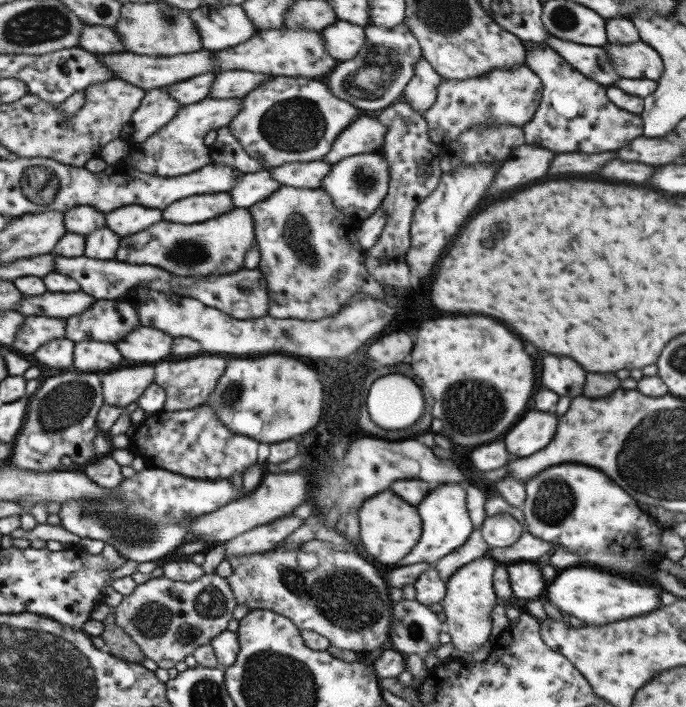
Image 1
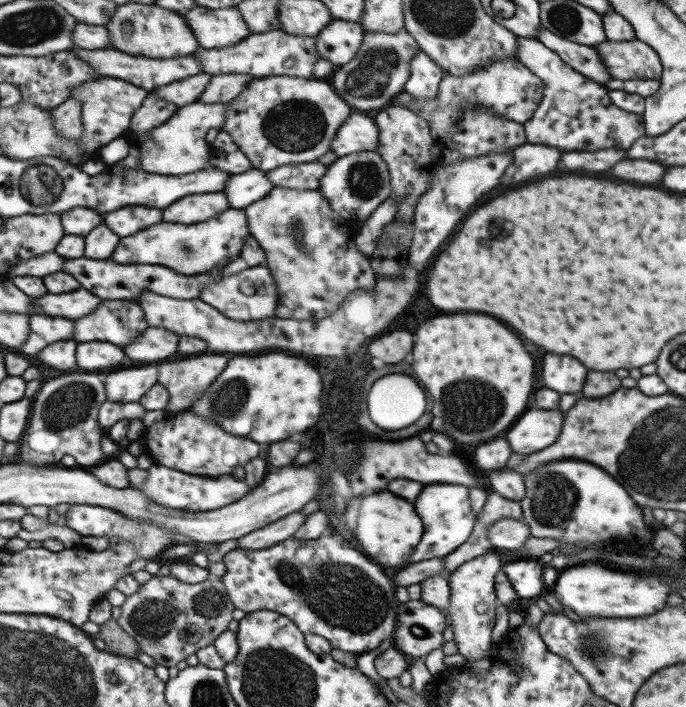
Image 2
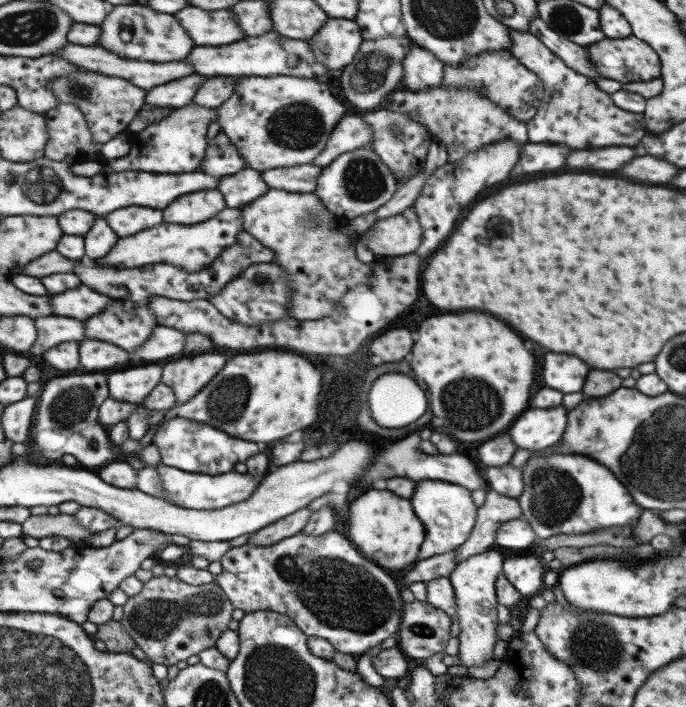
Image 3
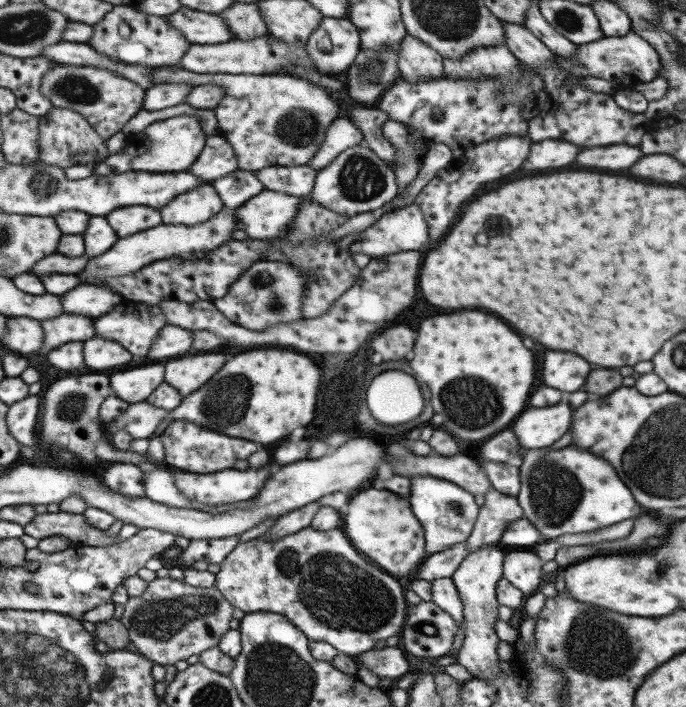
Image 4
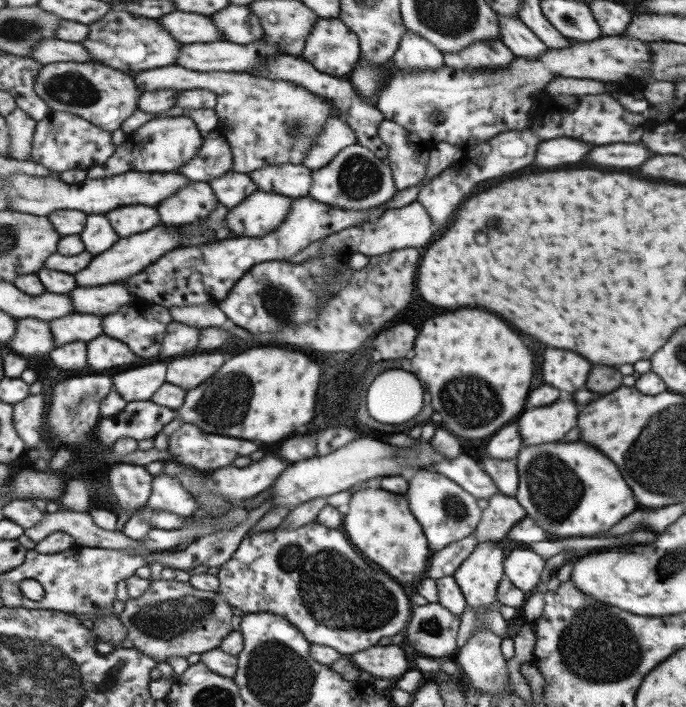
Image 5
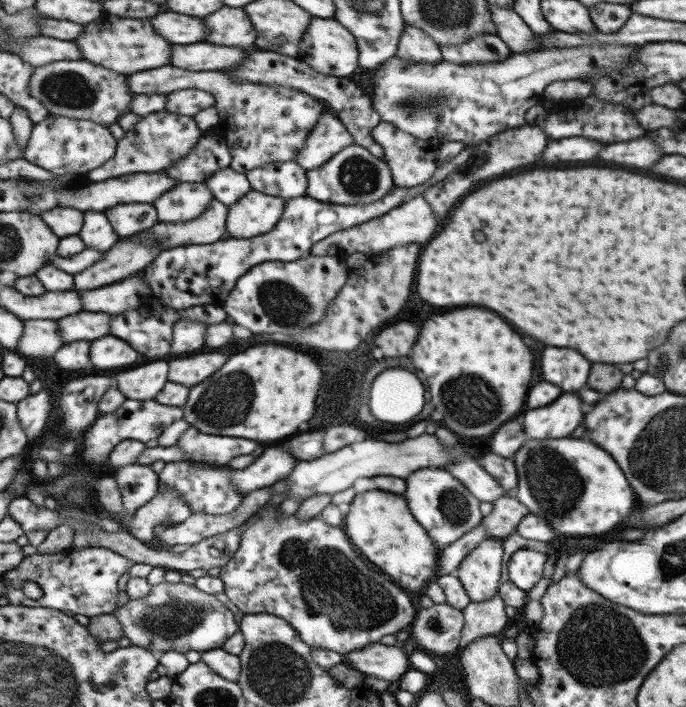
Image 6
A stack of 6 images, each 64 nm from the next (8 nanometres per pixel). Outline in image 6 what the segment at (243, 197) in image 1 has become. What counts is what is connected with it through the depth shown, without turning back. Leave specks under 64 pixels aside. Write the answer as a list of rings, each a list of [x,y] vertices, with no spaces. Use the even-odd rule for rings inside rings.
[[[222,168],[217,172],[212,172],[211,176],[205,180],[205,184],[211,190],[213,198],[223,204],[237,202],[250,189],[244,173],[235,172],[231,168]]]

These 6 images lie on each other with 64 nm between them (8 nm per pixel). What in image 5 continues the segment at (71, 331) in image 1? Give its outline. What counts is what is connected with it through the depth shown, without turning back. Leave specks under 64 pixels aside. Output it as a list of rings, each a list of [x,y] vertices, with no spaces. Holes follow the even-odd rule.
[[[133,301],[115,314],[103,318],[103,334],[113,336],[129,346],[129,350],[143,358],[159,354],[165,328],[171,322],[169,310],[157,304],[143,306],[144,302]]]

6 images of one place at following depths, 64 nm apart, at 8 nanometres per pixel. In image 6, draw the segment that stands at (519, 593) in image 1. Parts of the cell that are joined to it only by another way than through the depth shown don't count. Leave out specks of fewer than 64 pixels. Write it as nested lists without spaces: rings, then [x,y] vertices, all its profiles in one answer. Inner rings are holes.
[[[526,548],[514,551],[505,566],[507,576],[517,588],[528,591],[542,577],[547,554]]]

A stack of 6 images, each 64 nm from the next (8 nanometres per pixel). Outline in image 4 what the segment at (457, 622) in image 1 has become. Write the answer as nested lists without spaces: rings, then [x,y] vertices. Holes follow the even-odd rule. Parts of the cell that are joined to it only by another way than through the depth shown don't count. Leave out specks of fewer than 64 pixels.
[[[483,546],[477,552],[467,554],[450,576],[455,585],[461,606],[462,621],[465,623],[464,637],[461,646],[453,658],[459,666],[463,666],[472,678],[493,680],[501,672],[496,648],[498,642],[493,623],[497,619],[496,582],[502,577],[503,552],[497,546]]]

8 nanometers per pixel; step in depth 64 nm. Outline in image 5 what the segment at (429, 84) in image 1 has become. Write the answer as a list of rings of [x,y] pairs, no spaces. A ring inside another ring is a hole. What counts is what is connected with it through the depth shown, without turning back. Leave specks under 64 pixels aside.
[[[405,31],[392,55],[393,66],[404,71],[436,69],[443,65],[442,53],[413,31]]]

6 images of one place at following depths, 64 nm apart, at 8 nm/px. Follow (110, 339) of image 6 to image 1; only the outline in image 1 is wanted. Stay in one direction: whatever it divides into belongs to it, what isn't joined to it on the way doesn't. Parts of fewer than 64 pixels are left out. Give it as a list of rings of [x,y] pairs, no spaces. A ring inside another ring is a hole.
[[[75,342],[73,346],[73,366],[81,372],[95,372],[117,366],[121,354],[109,342]]]

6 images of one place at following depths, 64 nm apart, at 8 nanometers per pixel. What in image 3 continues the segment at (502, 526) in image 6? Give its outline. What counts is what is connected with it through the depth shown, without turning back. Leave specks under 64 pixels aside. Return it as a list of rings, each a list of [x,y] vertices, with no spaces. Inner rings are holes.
[[[486,488],[485,502],[476,510],[471,533],[463,545],[456,549],[456,564],[473,554],[481,554],[489,548],[494,548],[495,533],[504,522],[519,519],[522,516],[515,498],[502,496]]]

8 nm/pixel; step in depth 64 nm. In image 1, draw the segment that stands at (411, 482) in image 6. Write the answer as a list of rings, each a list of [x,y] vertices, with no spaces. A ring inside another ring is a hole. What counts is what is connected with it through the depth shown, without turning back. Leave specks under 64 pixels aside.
[[[445,483],[445,486],[431,490],[417,504],[416,510],[419,512],[421,522],[423,522],[421,538],[407,556],[392,565],[393,568],[415,564],[416,562],[434,563],[442,556],[450,554],[454,549],[462,546],[473,530],[465,508],[465,490],[461,484],[451,483],[451,486],[449,486]]]

